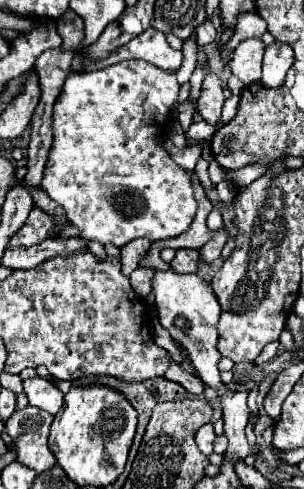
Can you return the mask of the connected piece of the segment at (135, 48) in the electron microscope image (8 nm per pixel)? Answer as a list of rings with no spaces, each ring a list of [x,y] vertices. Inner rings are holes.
[[[149,27],[143,34],[135,36],[127,44],[117,48],[115,52],[111,52],[107,58],[103,58],[99,62],[85,60],[83,68],[85,68],[85,72],[93,72],[93,70],[101,70],[101,68],[107,68],[107,66],[123,62],[123,60],[131,60],[131,58],[147,60],[161,70],[175,72],[175,70],[179,70],[179,66],[183,62],[183,52],[171,48],[167,44],[163,32]]]

